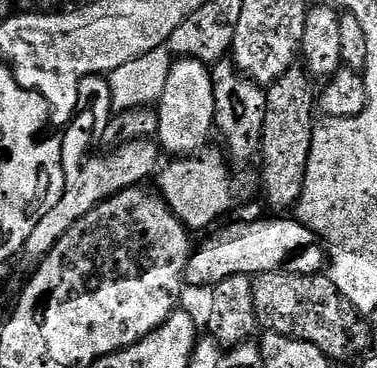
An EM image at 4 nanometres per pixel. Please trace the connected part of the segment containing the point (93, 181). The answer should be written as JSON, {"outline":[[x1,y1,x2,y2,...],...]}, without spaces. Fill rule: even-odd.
{"outline":[[69,125,66,136,62,142,62,168,63,168,63,192,57,205,42,216,41,221,34,226,30,238,24,247,33,260,41,260,46,253,57,244,62,234,66,233,74,222,84,217,96,205,108,200,122,189,141,185,144,178,157,171,160,155,159,145,153,139,139,139,127,142,115,149,111,149,106,156,94,156,87,158,82,151,76,150,74,140,84,146,88,142,87,125]]}

